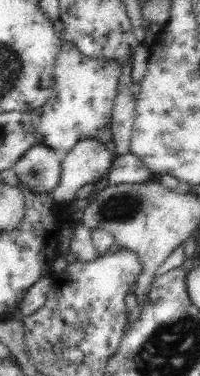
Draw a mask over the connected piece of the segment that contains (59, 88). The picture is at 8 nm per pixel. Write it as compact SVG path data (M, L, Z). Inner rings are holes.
M64 42L55 61L52 97L31 111L39 143L65 155L80 140L96 138L106 143L113 139L112 110L120 74L121 65L115 59L94 59Z

